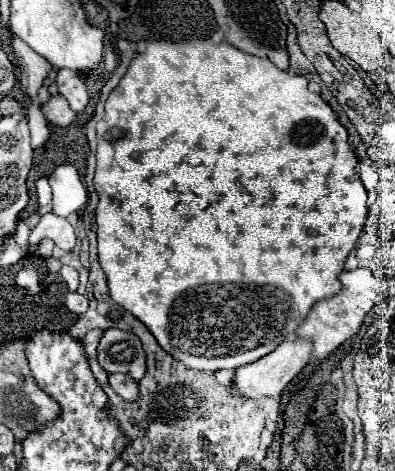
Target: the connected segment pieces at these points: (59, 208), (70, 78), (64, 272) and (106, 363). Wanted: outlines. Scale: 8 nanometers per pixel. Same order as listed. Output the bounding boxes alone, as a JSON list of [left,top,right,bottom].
[[50,165,86,217],[56,69,88,113],[60,265,79,291],[98,329,146,381]]

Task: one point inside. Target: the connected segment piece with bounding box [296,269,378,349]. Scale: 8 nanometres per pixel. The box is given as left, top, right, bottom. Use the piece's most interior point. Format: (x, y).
(330, 322)

